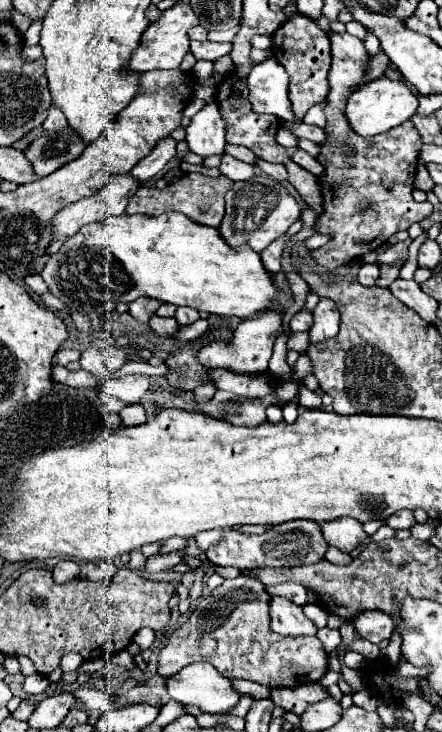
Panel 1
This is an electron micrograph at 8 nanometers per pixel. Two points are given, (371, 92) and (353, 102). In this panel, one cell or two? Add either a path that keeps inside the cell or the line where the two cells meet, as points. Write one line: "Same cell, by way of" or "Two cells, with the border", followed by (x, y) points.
Same cell, by way of (360, 96)

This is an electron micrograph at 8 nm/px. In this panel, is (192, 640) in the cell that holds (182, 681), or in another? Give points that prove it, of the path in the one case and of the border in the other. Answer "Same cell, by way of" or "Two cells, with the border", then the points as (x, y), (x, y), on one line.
Two cells, with the border (164, 678), (175, 675), (178, 671), (192, 663), (208, 662), (218, 670), (220, 675), (232, 680)

